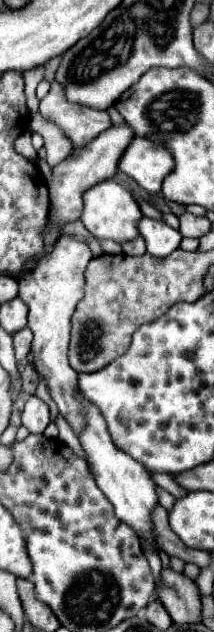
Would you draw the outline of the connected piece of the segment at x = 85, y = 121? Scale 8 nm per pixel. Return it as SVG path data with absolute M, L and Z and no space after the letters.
M52 84L46 98L40 100L40 114L46 122L56 124L76 148L92 142L98 134L112 128L108 112L96 112L64 100L60 84Z

